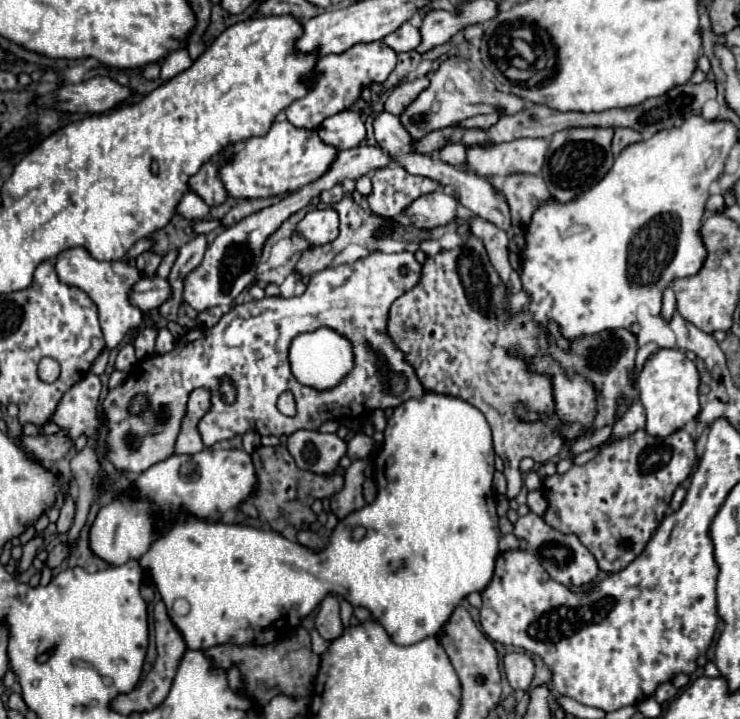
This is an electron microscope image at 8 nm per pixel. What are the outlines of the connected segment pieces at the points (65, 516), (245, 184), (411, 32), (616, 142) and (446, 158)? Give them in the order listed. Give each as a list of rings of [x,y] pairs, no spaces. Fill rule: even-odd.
[[[69,496],[69,498],[65,498],[65,504],[63,504],[63,508],[61,508],[61,516],[59,516],[59,520],[57,520],[57,526],[59,526],[59,532],[61,532],[61,534],[69,532],[69,528],[71,528],[71,524],[73,524],[73,518],[75,518],[75,504],[73,504],[73,500],[71,500],[71,496]]]
[[[283,120],[283,122],[275,122],[271,126],[271,130],[267,132],[267,136],[261,138],[249,138],[243,142],[243,148],[233,152],[233,158],[223,160],[221,168],[219,168],[219,178],[227,190],[227,194],[231,198],[247,198],[247,200],[255,200],[255,198],[271,198],[271,196],[285,196],[287,192],[295,192],[299,188],[303,188],[305,184],[317,180],[321,174],[325,174],[329,168],[329,162],[333,162],[337,150],[333,150],[333,146],[325,146],[321,142],[321,138],[317,136],[315,130],[297,130],[291,122]]]
[[[405,22],[399,30],[395,30],[395,32],[389,34],[389,36],[385,36],[383,42],[385,42],[391,50],[395,50],[397,54],[399,54],[399,52],[411,52],[411,50],[415,50],[417,44],[421,42],[419,28],[415,28],[413,24]]]
[[[615,130],[613,142],[611,142],[611,150],[617,156],[625,146],[637,144],[637,142],[641,142],[641,134],[637,134],[635,130]]]
[[[449,140],[449,142],[439,150],[439,156],[441,156],[443,162],[449,162],[451,166],[467,168],[467,150],[469,150],[469,144]]]

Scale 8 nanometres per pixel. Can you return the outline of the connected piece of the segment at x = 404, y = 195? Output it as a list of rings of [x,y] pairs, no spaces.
[[[401,166],[379,168],[373,174],[373,192],[367,196],[373,212],[381,216],[395,216],[405,210],[415,198],[439,188],[437,182],[421,176],[411,176]]]

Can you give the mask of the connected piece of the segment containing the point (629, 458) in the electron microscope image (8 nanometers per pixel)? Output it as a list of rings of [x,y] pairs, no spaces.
[[[637,430],[625,438],[613,438],[587,464],[571,466],[565,474],[545,478],[551,480],[551,484],[545,482],[545,498],[549,508],[543,518],[553,530],[561,534],[575,534],[581,544],[595,556],[599,570],[609,574],[621,572],[645,550],[647,542],[667,514],[675,488],[691,474],[695,464],[695,442],[693,436],[685,430],[677,430],[667,438],[649,436],[645,430]]]

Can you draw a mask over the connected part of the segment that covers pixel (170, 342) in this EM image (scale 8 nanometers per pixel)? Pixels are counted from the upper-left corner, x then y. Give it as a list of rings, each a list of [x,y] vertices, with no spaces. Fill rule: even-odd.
[[[161,328],[159,330],[159,336],[157,336],[157,344],[155,344],[155,352],[157,354],[167,354],[175,348],[175,338],[173,334],[167,330],[167,328]]]

